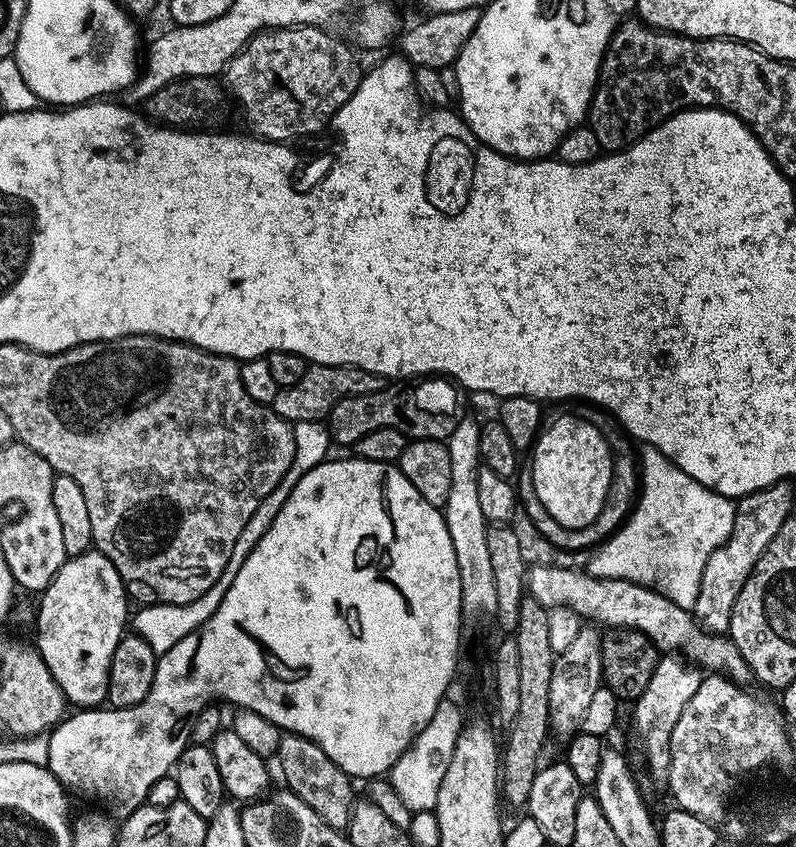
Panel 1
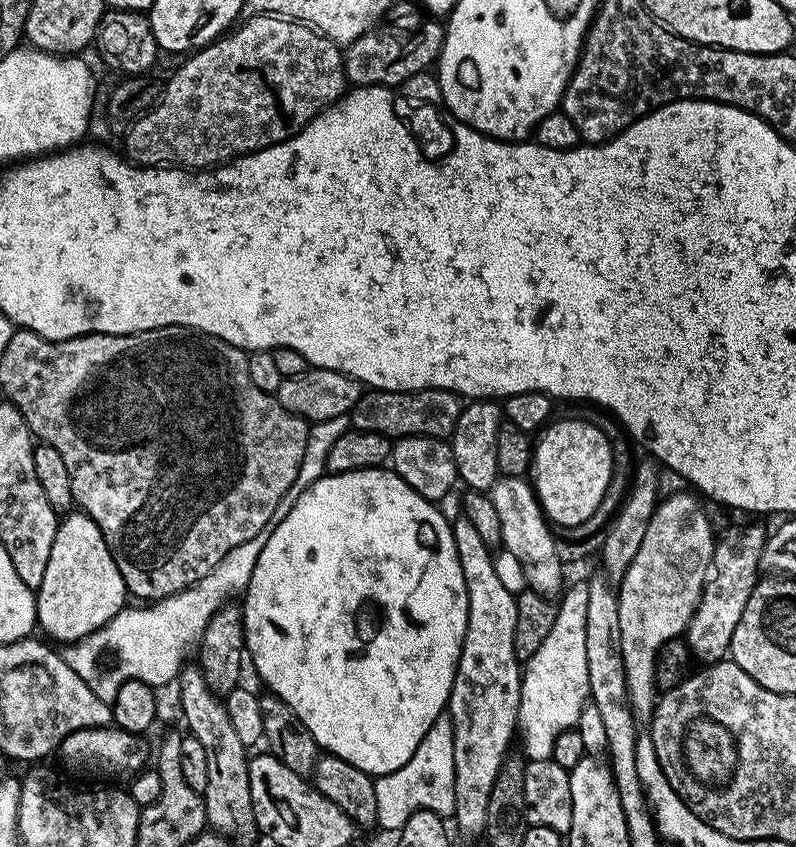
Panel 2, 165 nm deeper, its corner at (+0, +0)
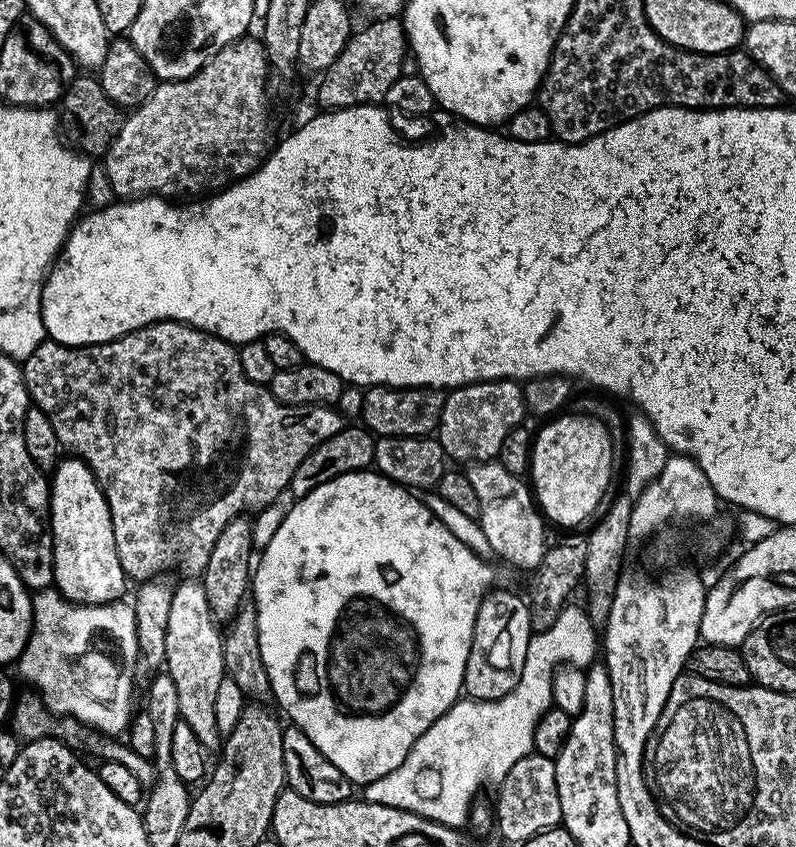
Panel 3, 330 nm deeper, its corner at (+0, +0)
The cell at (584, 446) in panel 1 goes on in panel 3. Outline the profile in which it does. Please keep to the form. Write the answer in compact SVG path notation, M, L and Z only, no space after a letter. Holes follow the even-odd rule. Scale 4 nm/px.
M560 414L545 424L548 425L541 432L537 431L534 436L530 484L534 489L534 499L541 513L551 523L553 520L564 528L572 528L583 520L591 521L605 503L604 495L608 492L608 483L612 480L612 467L614 467L610 434L603 422L583 414Z

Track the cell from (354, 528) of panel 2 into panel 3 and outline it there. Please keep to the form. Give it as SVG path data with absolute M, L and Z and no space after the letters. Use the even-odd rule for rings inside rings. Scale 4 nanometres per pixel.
M375 470L342 474L330 482L322 482L310 494L299 497L293 508L283 518L269 544L259 553L251 573L250 596L256 606L258 622L258 642L262 650L262 662L266 666L266 674L272 683L272 696L280 703L279 711L289 716L291 723L301 728L352 780L353 785L363 786L390 774L410 754L414 742L450 710L450 706L461 699L464 686L466 658L470 654L474 622L480 609L480 601L488 595L492 584L492 568L481 557L475 556L442 522L424 505L419 495L403 488L392 480L386 479Z

